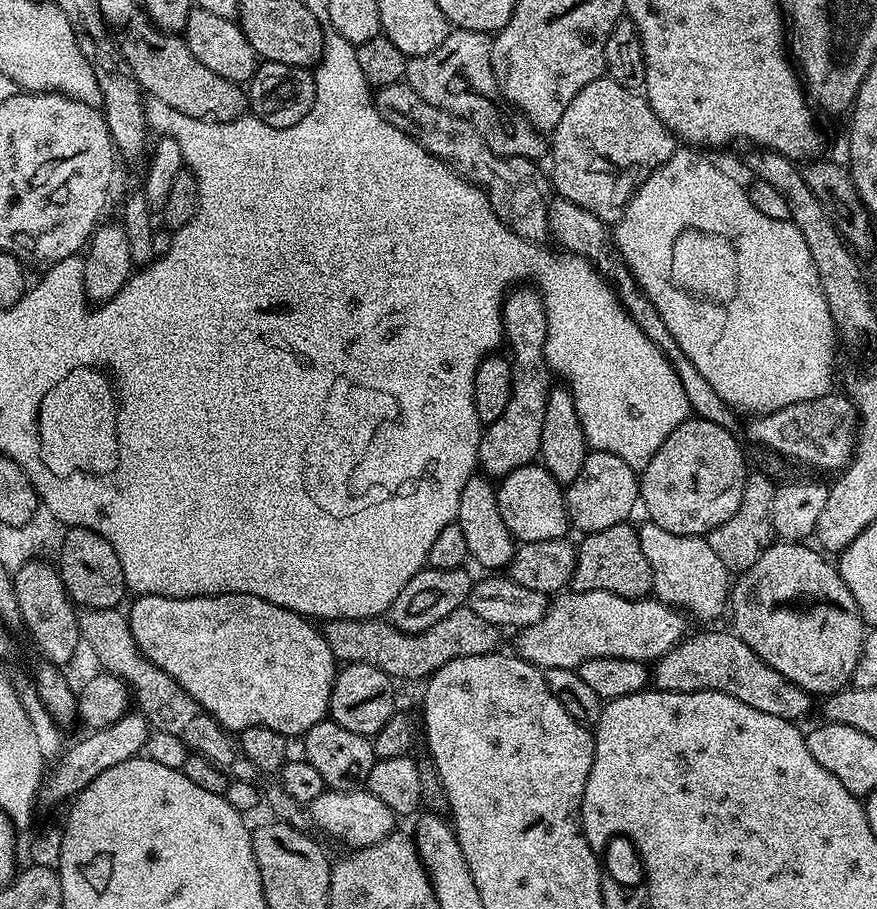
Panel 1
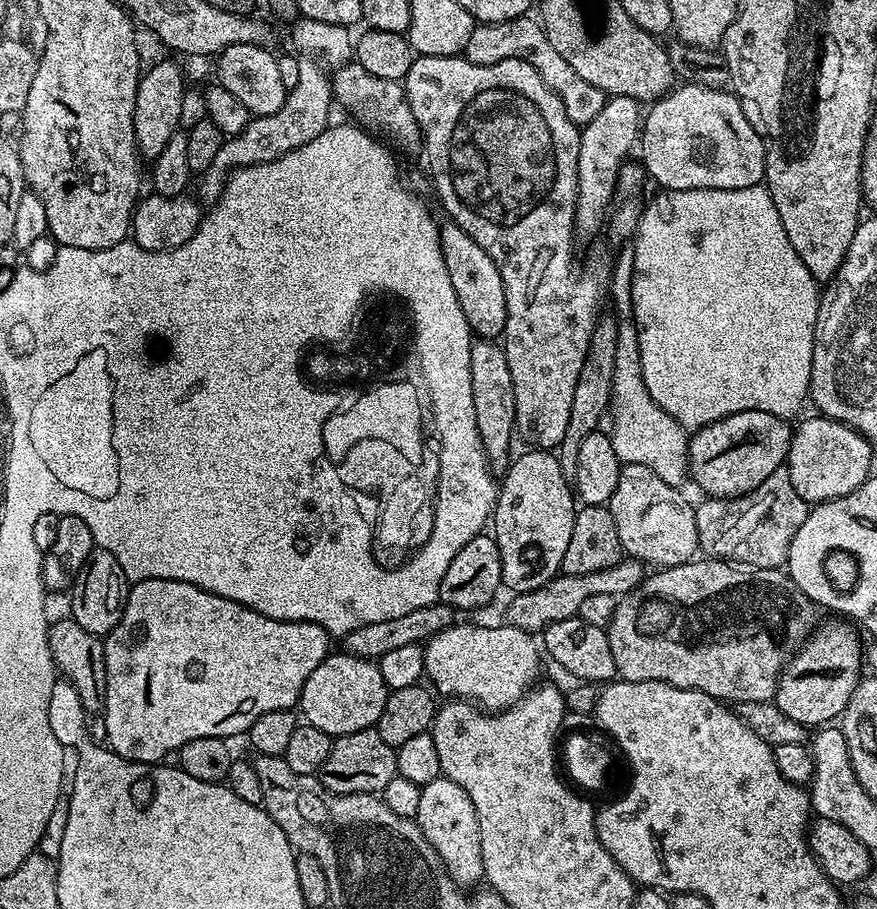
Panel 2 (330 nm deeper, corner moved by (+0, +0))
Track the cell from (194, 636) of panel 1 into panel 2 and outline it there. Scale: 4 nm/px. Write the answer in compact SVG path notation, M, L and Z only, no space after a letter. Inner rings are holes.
M137 580L128 589L128 597L124 599L124 609L122 610L122 618L118 622L118 626L114 626L114 630L110 630L108 635L103 637L104 641L104 657L106 658L106 698L104 699L103 718L106 722L106 734L108 735L107 747L117 752L122 758L127 760L137 760L143 764L155 764L163 761L164 756L175 753L186 742L194 742L194 738L210 738L211 736L222 736L225 738L233 738L239 734L247 733L250 726L254 726L254 722L258 722L258 718L262 718L262 714L270 714L270 710L292 710L299 705L300 695L302 694L302 686L306 686L306 678L310 678L310 674L314 674L314 670L318 670L318 666L325 658L330 655L330 637L328 631L322 626L318 626L309 620L275 620L274 618L266 618L266 614L258 614L254 610L250 610L246 606L242 606L238 602L234 602L230 598L222 598L218 594L210 594L206 590L202 590L198 586L194 586L190 582L178 582L177 580Z

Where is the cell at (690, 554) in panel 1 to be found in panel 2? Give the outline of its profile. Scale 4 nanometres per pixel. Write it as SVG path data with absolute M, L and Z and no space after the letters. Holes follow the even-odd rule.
M623 465L618 474L618 487L608 499L607 507L614 514L618 542L624 547L624 556L639 560L657 569L673 568L689 563L697 555L698 522L693 501L683 496L680 488L670 486L646 466Z

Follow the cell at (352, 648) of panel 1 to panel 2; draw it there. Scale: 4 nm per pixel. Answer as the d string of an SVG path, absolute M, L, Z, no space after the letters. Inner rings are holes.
M622 558L614 566L595 571L594 574L557 575L555 580L546 582L546 586L538 586L538 590L513 595L512 605L509 606L506 616L507 623L523 632L543 633L554 622L580 615L582 602L586 602L586 598L591 598L593 594L610 594L617 598L627 596L644 581L645 575L645 565L631 558Z

